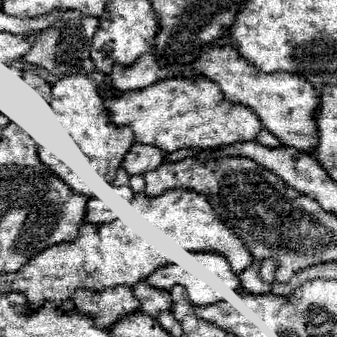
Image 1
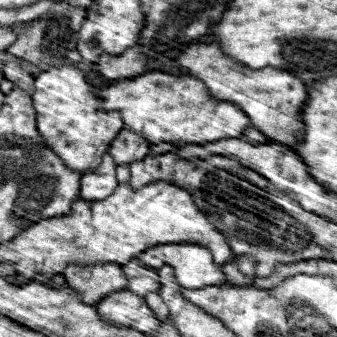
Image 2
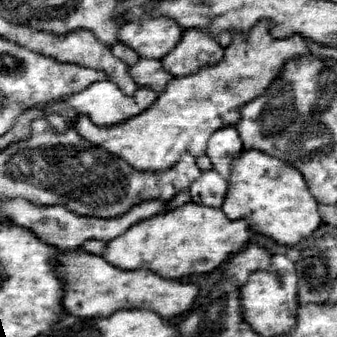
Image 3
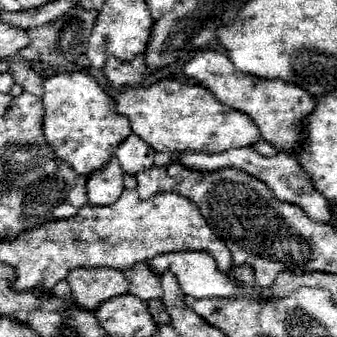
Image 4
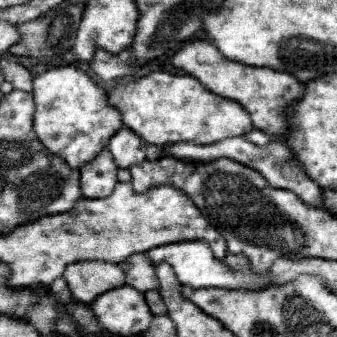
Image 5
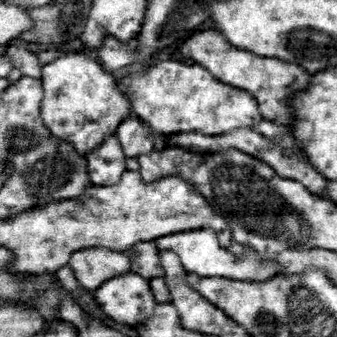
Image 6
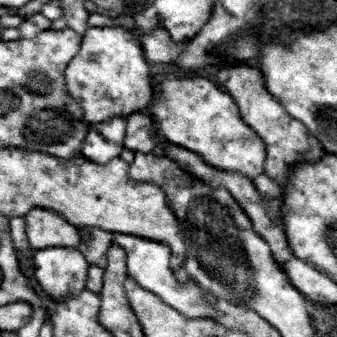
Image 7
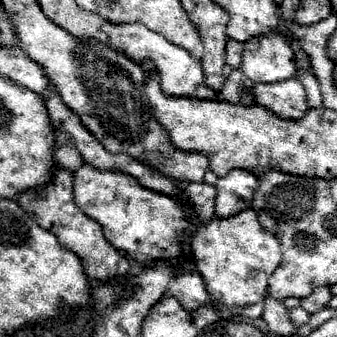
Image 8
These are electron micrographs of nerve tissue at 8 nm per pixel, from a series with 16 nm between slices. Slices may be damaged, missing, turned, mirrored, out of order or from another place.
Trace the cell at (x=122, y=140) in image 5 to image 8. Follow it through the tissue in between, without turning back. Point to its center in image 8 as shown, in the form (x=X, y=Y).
(x=202, y=194)

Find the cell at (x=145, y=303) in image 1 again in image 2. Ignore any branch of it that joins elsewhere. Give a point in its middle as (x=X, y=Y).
(x=143, y=281)

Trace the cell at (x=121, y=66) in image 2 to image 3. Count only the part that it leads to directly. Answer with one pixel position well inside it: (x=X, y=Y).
(x=252, y=258)

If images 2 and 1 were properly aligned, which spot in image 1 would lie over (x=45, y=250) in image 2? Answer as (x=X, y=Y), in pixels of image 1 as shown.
(x=53, y=277)

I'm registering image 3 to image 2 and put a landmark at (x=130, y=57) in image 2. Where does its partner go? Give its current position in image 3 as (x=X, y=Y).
(x=239, y=274)

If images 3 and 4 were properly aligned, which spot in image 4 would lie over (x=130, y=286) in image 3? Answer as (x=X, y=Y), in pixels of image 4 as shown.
(x=246, y=97)

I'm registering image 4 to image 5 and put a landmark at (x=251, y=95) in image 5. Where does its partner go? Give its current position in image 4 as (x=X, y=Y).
(x=260, y=106)

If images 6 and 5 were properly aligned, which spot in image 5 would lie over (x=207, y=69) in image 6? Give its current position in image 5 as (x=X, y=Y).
(x=198, y=79)

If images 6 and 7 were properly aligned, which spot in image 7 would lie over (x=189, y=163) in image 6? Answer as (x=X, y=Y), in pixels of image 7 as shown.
(x=178, y=180)

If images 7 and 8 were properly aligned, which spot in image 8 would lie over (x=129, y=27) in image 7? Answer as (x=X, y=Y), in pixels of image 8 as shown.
(x=220, y=306)

